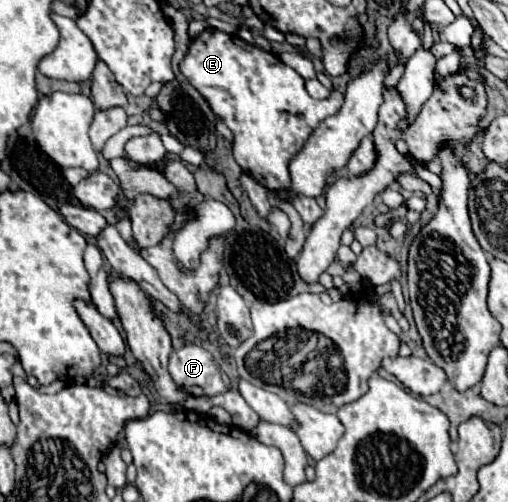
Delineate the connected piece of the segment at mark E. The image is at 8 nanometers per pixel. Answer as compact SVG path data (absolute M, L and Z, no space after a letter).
M208 27L200 37L196 37L190 43L186 57L180 63L180 71L206 97L206 101L210 103L214 113L232 131L232 135L234 135L232 149L234 149L236 163L242 167L242 171L246 175L250 175L254 181L258 181L260 185L264 185L270 191L286 189L286 185L290 185L288 165L290 165L294 153L298 153L298 149L302 149L302 145L306 143L306 137L310 137L310 133L328 115L338 113L338 109L342 107L342 101L344 101L344 95L338 89L332 89L328 99L310 97L308 91L304 89L304 79L292 67L284 65L274 53L268 53L268 51L244 41L238 35L228 35L228 33L222 33L212 27Z

